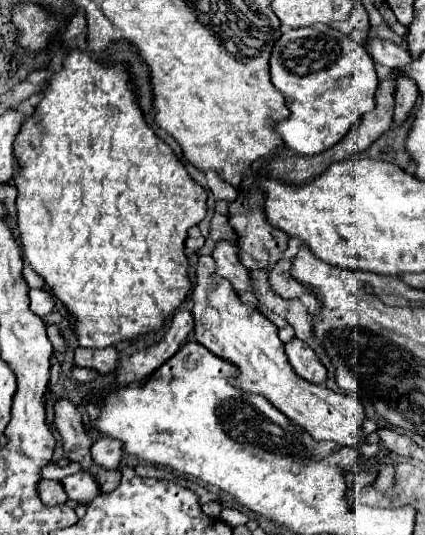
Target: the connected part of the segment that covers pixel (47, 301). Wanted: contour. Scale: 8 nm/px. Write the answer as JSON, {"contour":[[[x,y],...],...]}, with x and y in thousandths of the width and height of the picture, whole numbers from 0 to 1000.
{"contour":[[[71,540],[71,578],[104,596],[127,578],[127,551],[104,540]]]}

